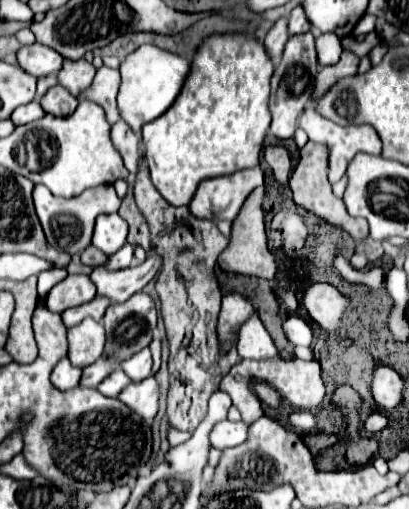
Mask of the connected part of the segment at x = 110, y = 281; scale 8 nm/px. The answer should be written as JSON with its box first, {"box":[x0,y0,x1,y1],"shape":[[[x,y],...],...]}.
{"box":[91,252,163,302],"shape":[[[151,252],[143,264],[125,270],[109,270],[99,266],[91,272],[91,280],[97,286],[99,296],[107,296],[113,302],[125,302],[133,294],[141,292],[155,278],[161,266],[163,266],[163,256]]]}

